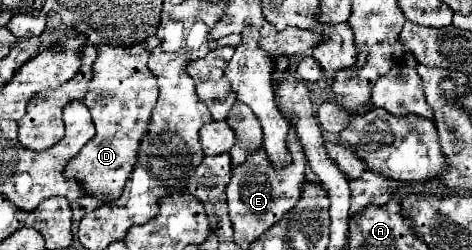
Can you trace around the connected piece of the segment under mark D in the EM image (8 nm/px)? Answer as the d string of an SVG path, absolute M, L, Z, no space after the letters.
M151 36L143 44L133 46L97 46L93 78L83 100L85 106L91 108L97 132L93 140L89 140L89 144L85 144L85 148L75 158L71 158L63 170L63 176L67 180L79 182L87 196L99 198L103 202L119 198L125 180L135 166L139 140L147 128L151 108L155 106L159 94L157 80L147 68L147 60L151 50L155 48L155 40L157 36Z

